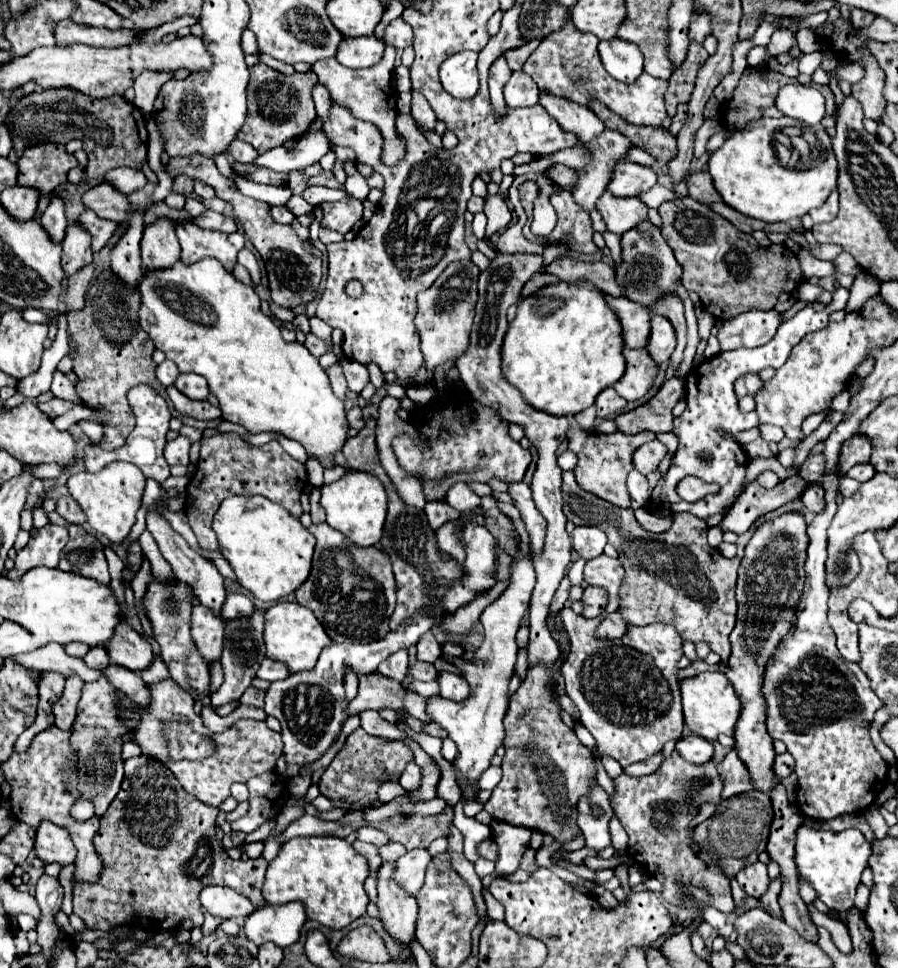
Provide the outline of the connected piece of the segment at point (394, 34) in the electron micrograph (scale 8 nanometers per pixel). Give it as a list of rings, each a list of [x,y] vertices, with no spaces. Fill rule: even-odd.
[[[393,20],[385,30],[385,44],[391,44],[395,48],[407,48],[413,44],[413,28],[403,20]]]

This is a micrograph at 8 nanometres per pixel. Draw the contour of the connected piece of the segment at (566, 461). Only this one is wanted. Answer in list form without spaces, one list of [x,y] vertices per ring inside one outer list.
[[[565,450],[557,460],[561,470],[573,470],[577,466],[577,454],[571,454],[571,450]]]

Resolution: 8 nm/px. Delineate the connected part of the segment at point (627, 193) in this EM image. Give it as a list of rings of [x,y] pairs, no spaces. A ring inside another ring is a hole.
[[[621,160],[613,170],[607,190],[615,198],[631,198],[631,196],[639,196],[639,194],[651,190],[655,184],[657,184],[657,176],[651,168]]]

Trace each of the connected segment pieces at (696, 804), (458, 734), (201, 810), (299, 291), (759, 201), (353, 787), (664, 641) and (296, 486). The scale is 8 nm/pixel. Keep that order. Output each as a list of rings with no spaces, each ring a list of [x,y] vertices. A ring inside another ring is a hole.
[[[673,752],[671,758],[663,760],[663,764],[649,776],[631,778],[621,774],[619,778],[615,778],[613,810],[629,836],[627,856],[637,862],[647,874],[661,880],[663,898],[671,906],[681,906],[679,896],[683,894],[683,890],[679,890],[675,882],[685,882],[707,888],[713,894],[713,908],[721,912],[731,912],[735,908],[729,880],[725,878],[725,874],[723,884],[715,884],[717,870],[707,868],[701,860],[695,858],[695,852],[691,850],[691,822],[699,816],[705,802],[721,802],[721,790],[723,780],[715,760],[697,766],[685,762],[677,752]]]
[[[519,540],[515,546],[515,556],[511,558],[511,576],[509,576],[509,586],[503,590],[503,594],[489,604],[483,614],[481,614],[481,624],[485,628],[485,640],[481,648],[475,650],[475,660],[467,666],[467,676],[469,676],[469,698],[461,702],[453,700],[443,700],[441,696],[433,696],[431,702],[427,704],[425,712],[427,716],[437,722],[449,738],[457,744],[459,754],[453,760],[453,764],[469,778],[477,780],[483,770],[489,768],[491,758],[495,756],[497,748],[503,744],[503,718],[507,714],[509,706],[509,680],[513,676],[513,666],[517,662],[517,630],[521,624],[523,614],[529,608],[531,592],[535,586],[535,570],[533,570],[533,560],[527,552],[521,550]]]
[[[133,756],[125,760],[125,782],[121,786],[121,794],[117,794],[109,810],[101,816],[99,834],[93,838],[95,852],[103,862],[103,872],[93,884],[73,880],[73,912],[81,916],[91,930],[109,932],[119,924],[127,924],[131,928],[141,928],[149,934],[155,934],[155,930],[171,932],[185,920],[191,920],[193,928],[201,926],[205,914],[199,892],[205,886],[215,884],[235,888],[257,908],[265,906],[261,886],[265,880],[267,862],[263,858],[247,862],[229,858],[215,838],[217,814],[219,808],[205,806],[201,800],[193,798],[193,794],[185,792],[177,778],[161,762],[149,760],[145,756]]]
[[[201,154],[183,156],[183,158],[173,160],[173,168],[179,174],[191,176],[195,180],[201,180],[201,182],[213,186],[215,192],[217,192],[217,198],[221,198],[221,200],[225,200],[233,206],[235,218],[239,220],[241,228],[245,230],[245,236],[253,242],[255,250],[261,254],[261,258],[265,262],[271,300],[277,306],[295,308],[299,304],[307,304],[307,302],[315,300],[315,294],[317,294],[317,288],[319,288],[319,282],[321,282],[321,252],[311,242],[299,240],[299,236],[295,234],[295,230],[291,226],[276,223],[271,218],[271,206],[269,204],[241,194],[237,190],[237,184],[231,178],[221,176],[213,158],[207,158],[207,156],[201,156]]]
[[[789,116],[753,120],[743,130],[729,136],[719,150],[709,154],[709,174],[725,204],[763,222],[787,222],[791,218],[803,218],[809,210],[819,208],[825,202],[829,190],[837,186],[837,160],[832,145],[829,146],[831,137],[824,129],[817,129],[815,135],[825,148],[825,158],[807,170],[789,170],[779,164],[773,150],[773,132],[781,132],[787,126],[797,126],[797,122]],[[825,138],[829,144],[825,144]]]
[[[357,728],[353,734],[347,736],[343,748],[323,772],[319,780],[319,790],[323,796],[333,800],[337,808],[343,808],[345,812],[365,810],[371,808],[373,802],[379,798],[377,790],[381,786],[381,778],[387,776],[391,782],[399,782],[399,776],[409,762],[413,762],[413,752],[407,744],[381,740],[369,736],[363,728]]]
[[[571,608],[561,610],[561,618],[565,622],[567,634],[571,638],[573,650],[563,664],[563,678],[565,678],[565,692],[575,702],[581,712],[581,724],[593,734],[595,738],[595,752],[601,756],[615,758],[623,768],[647,760],[663,750],[665,742],[681,738],[683,732],[683,712],[681,712],[681,694],[679,694],[679,658],[683,656],[681,650],[681,636],[669,624],[647,624],[641,628],[629,626],[627,634],[617,640],[597,638],[597,628],[603,622],[603,614],[597,618],[585,618],[575,614]]]
[[[223,432],[223,434],[215,434],[213,438],[201,440],[201,458],[197,462],[197,470],[193,474],[193,478],[187,484],[187,498],[185,498],[185,514],[189,518],[191,530],[195,532],[199,546],[205,550],[217,550],[217,536],[211,530],[211,522],[213,516],[221,504],[223,498],[229,498],[233,494],[241,494],[241,496],[265,496],[269,500],[273,500],[275,504],[281,504],[293,518],[299,518],[303,514],[303,506],[301,506],[301,492],[307,486],[307,470],[303,464],[299,464],[297,460],[293,460],[277,440],[271,440],[265,446],[253,446],[249,442],[245,442],[239,434],[235,432]]]

